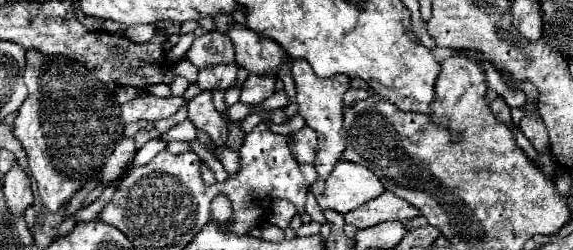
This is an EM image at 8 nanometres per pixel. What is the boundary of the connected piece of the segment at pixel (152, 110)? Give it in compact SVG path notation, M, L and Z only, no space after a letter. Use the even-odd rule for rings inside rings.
M139 90L139 96L125 102L121 108L123 108L123 120L129 124L129 122L137 122L137 120L153 122L157 118L169 118L183 104L185 104L185 100L177 98L177 96L159 98L159 96L149 94L147 90Z

